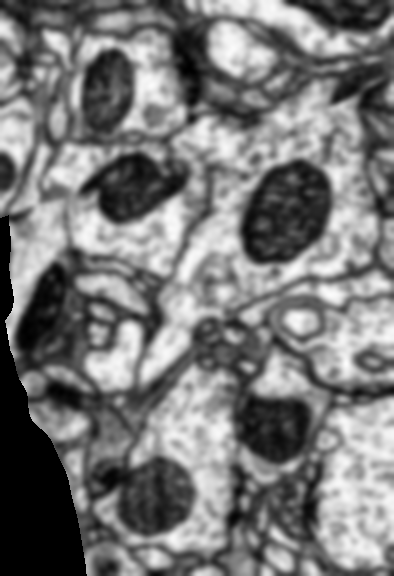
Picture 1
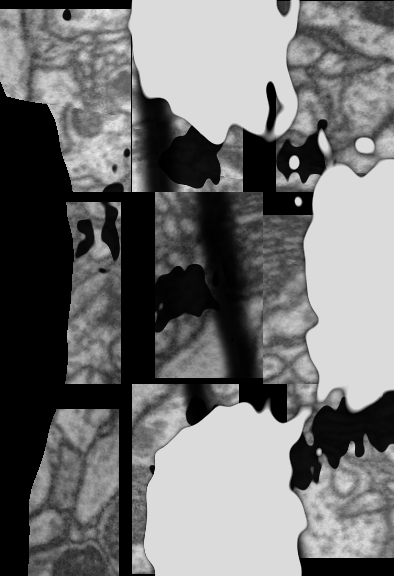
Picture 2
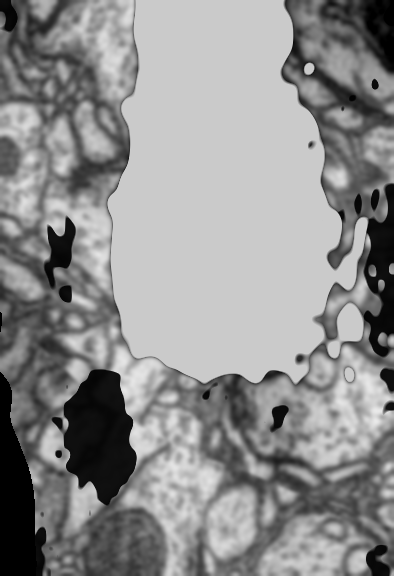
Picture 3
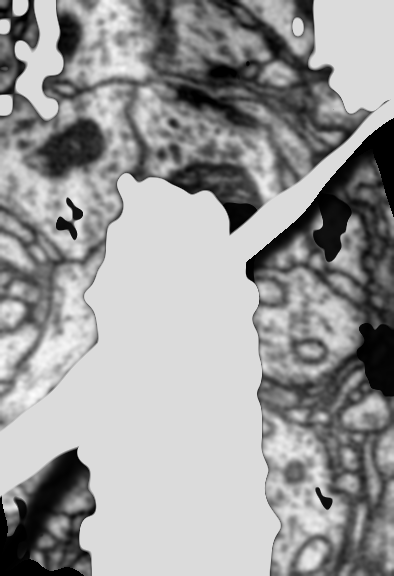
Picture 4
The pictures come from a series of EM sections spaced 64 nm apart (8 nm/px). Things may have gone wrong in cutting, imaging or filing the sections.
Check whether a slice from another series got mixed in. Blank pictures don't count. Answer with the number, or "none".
none

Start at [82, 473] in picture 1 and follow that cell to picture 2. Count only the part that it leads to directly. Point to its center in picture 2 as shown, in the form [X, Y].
[54, 438]

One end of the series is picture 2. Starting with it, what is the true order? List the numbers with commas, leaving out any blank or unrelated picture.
2, 3, 4, 1

